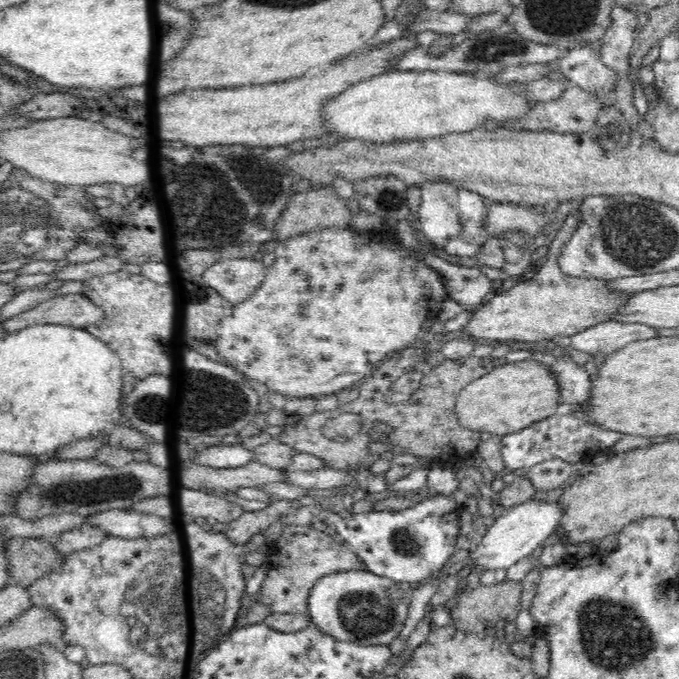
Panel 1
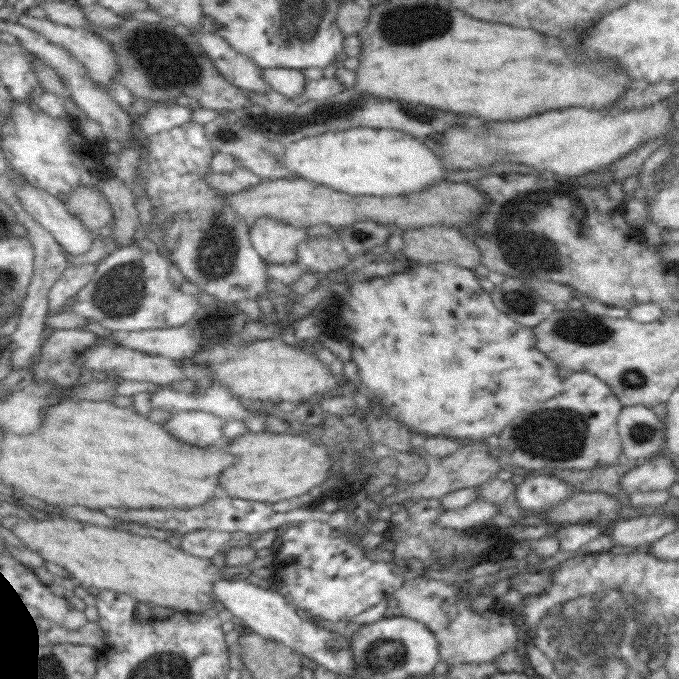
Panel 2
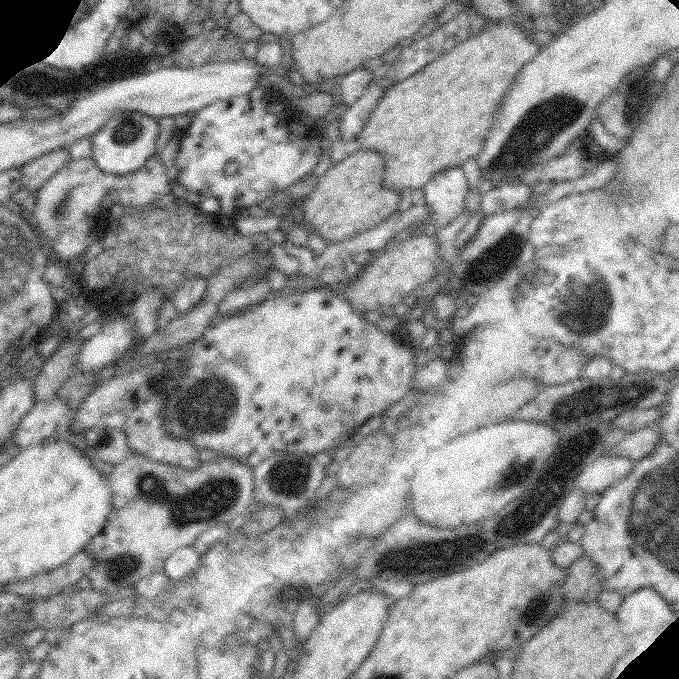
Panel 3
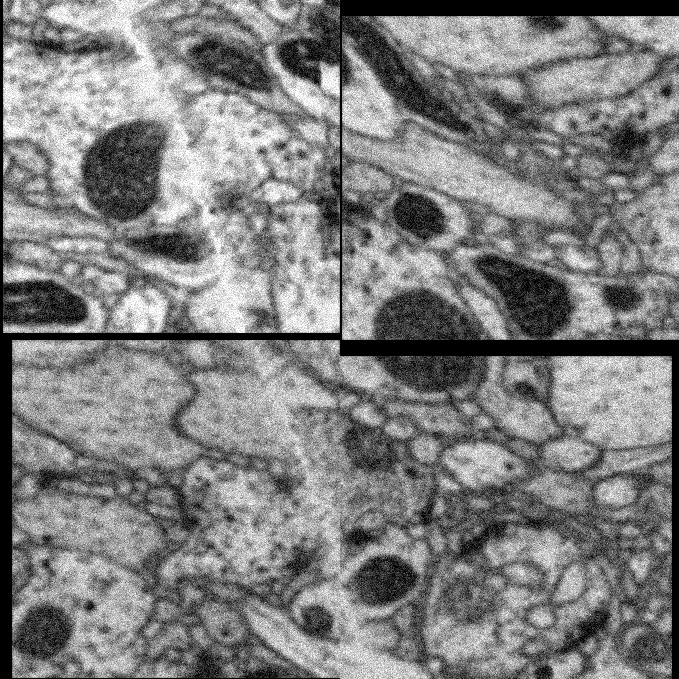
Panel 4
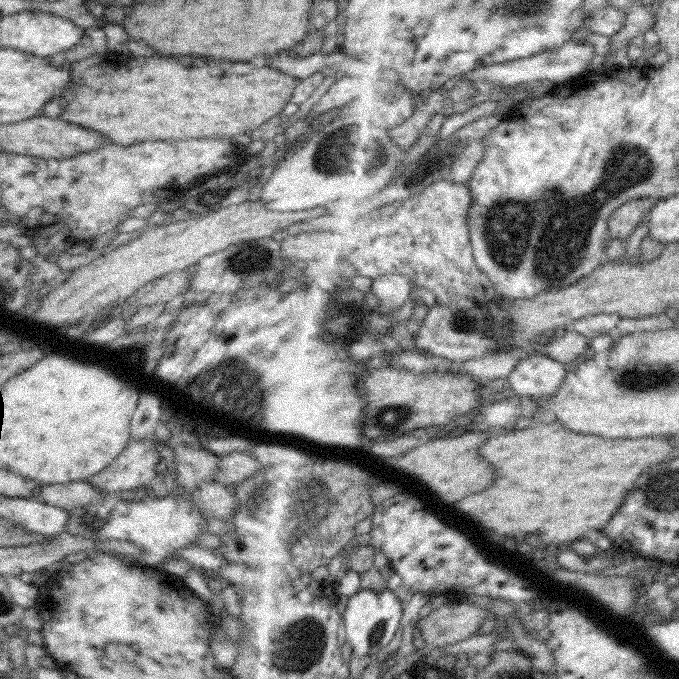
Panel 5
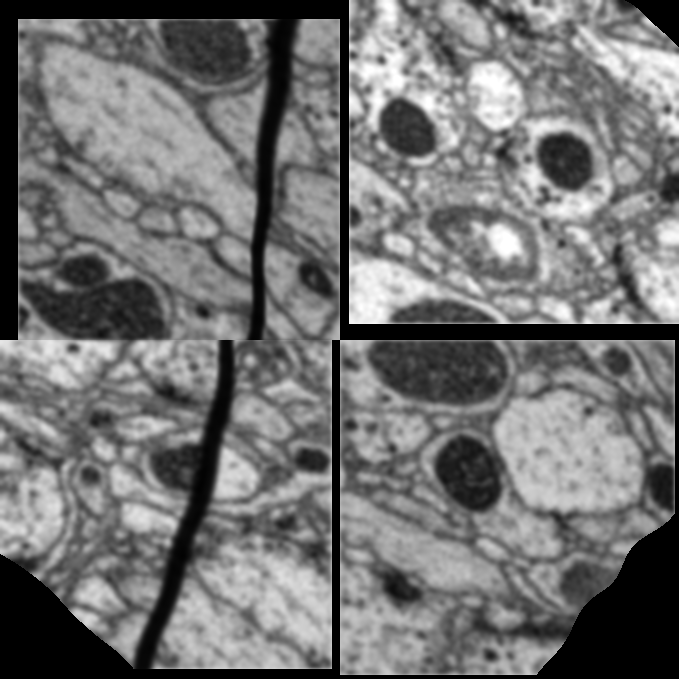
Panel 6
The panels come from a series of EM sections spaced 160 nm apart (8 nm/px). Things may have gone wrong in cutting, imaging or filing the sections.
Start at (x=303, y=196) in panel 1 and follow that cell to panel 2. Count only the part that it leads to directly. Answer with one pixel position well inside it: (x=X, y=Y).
(x=448, y=246)

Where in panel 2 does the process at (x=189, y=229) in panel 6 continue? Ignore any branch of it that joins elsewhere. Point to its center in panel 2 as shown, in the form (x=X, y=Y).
(x=200, y=428)

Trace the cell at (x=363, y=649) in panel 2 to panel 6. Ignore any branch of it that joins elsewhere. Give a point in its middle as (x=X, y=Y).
(x=496, y=96)

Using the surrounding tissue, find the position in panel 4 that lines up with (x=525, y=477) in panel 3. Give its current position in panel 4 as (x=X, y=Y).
(x=298, y=45)

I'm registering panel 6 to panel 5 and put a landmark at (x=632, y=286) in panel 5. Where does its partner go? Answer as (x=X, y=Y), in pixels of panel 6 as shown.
(x=54, y=194)

